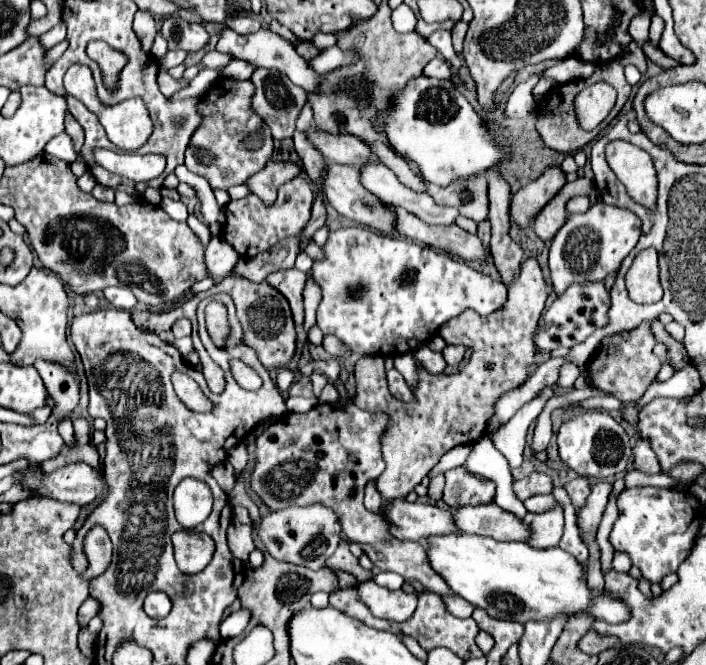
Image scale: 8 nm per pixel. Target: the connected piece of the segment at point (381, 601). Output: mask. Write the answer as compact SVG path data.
M372 582L358 584L356 592L376 618L404 622L416 610L416 592L406 594L404 590L388 590Z

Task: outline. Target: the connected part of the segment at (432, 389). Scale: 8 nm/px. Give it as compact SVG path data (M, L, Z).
M532 256L524 258L518 276L508 288L508 304L500 312L480 316L474 310L466 310L438 329L438 335L447 344L472 348L472 358L468 366L452 376L432 376L424 368L418 368L420 382L414 390L416 402L396 400L388 392L382 356L362 356L356 362L356 406L372 414L382 412L388 416L388 430L382 438L386 470L376 480L376 488L384 500L404 498L438 464L442 454L458 444L476 442L486 432L488 420L494 414L494 402L500 394L520 386L528 378L528 368L534 364L538 352L532 332L544 310L546 296L546 282L538 260Z

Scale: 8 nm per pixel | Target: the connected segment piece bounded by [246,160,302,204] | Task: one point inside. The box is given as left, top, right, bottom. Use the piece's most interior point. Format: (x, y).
(265, 183)

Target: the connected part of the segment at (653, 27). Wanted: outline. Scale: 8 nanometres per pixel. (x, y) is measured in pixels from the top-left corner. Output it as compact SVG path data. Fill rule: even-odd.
M658 14L652 16L652 24L650 24L650 40L652 40L652 46L658 46L658 42L660 42L660 34L662 34L662 28L664 28L662 22L664 20L660 20Z

